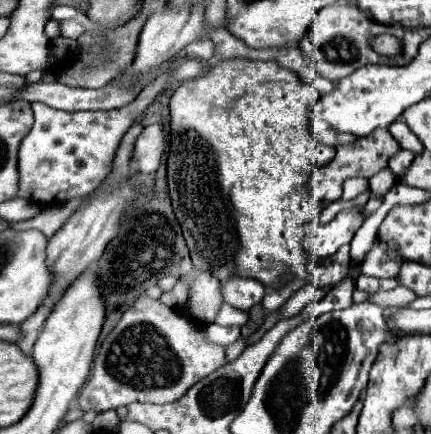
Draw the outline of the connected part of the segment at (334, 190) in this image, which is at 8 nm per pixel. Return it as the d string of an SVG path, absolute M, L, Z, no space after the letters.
M388 129L372 131L372 135L366 135L366 137L354 141L354 143L350 143L350 145L336 147L336 157L334 157L328 165L314 169L314 173L310 175L312 195L320 201L320 205L338 201L340 195L342 195L342 183L344 183L348 177L364 177L364 179L374 177L376 173L380 173L382 169L388 167L388 159L390 159L396 151L400 151L400 145L398 145L398 141L390 135Z

